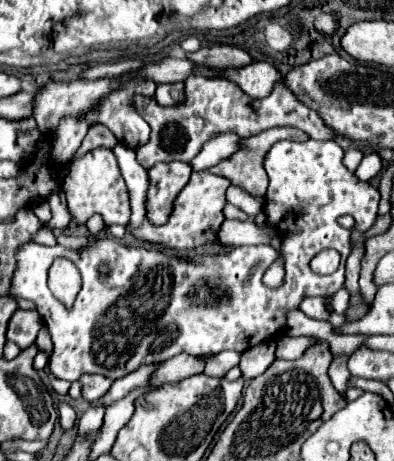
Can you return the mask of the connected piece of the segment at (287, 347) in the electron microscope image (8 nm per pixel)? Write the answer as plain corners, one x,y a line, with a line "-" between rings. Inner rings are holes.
286,336
276,346
276,358
280,358
280,360
298,360
304,354
304,350
310,348
312,344
314,344
314,338
310,338
310,336
298,336
298,338

